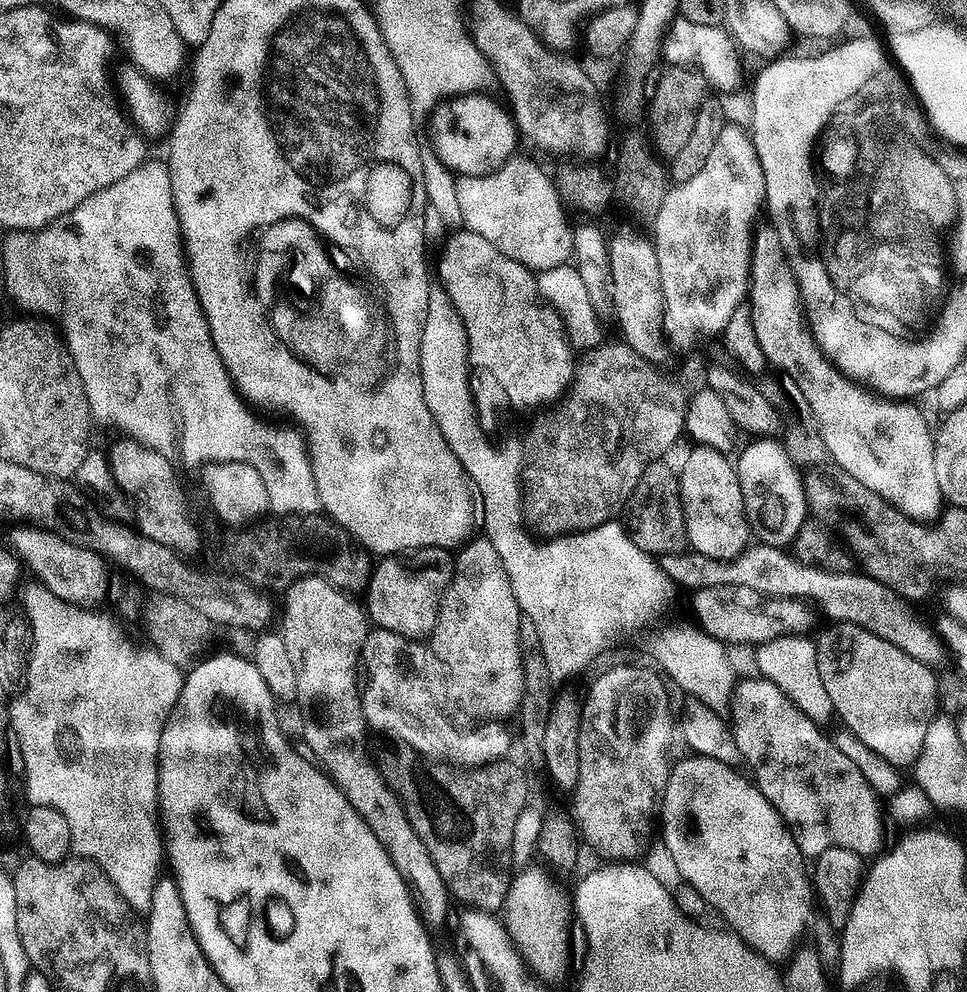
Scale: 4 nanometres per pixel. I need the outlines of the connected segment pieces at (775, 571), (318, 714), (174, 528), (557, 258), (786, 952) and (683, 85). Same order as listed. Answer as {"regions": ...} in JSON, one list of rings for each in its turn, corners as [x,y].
{"regions":[[[[753,543],[733,560],[707,561],[708,577],[688,576],[684,584],[688,590],[697,588],[727,589],[727,584],[737,584],[752,592],[761,592],[764,598],[797,598],[802,601],[814,600],[822,604],[830,620],[842,624],[857,624],[901,648],[906,654],[918,658],[923,664],[935,665],[936,636],[924,625],[924,620],[915,612],[913,605],[887,588],[882,582],[861,574],[856,570],[827,572],[800,564],[784,548],[769,544]]],[[[317,576],[294,581],[283,593],[282,599],[282,635],[298,678],[294,704],[300,707],[300,716],[304,719],[303,747],[340,787],[366,826],[374,830],[374,838],[382,842],[394,870],[398,870],[408,883],[412,905],[420,916],[421,924],[428,930],[440,928],[448,920],[448,887],[442,882],[442,874],[438,874],[438,866],[434,866],[434,858],[430,858],[426,846],[422,846],[422,838],[414,834],[414,826],[410,826],[399,798],[388,789],[388,782],[382,778],[373,753],[372,756],[368,753],[370,729],[364,721],[362,688],[358,682],[356,685],[356,668],[358,672],[364,639],[370,631],[365,609],[361,605],[359,608],[349,593],[341,592]]],[[[120,438],[117,441],[112,449],[107,449],[106,455],[112,466],[115,487],[120,487],[136,507],[135,527],[144,536],[154,542],[162,542],[162,546],[175,552],[189,554],[198,551],[200,532],[188,513],[188,500],[184,497],[184,488],[176,477],[177,469],[172,461],[136,440]]],[[[513,158],[502,167],[485,176],[462,176],[456,180],[458,210],[460,223],[467,231],[482,234],[486,242],[498,246],[506,258],[514,258],[522,266],[539,274],[551,267],[562,266],[573,259],[572,233],[573,227],[568,226],[565,209],[556,193],[556,185],[551,175],[547,176],[532,160]]],[[[688,754],[685,760],[680,760],[671,765],[668,781],[664,787],[664,794],[658,809],[658,828],[664,831],[664,848],[668,851],[668,856],[672,859],[672,864],[676,867],[676,872],[680,875],[679,879],[685,884],[694,886],[694,890],[698,890],[698,894],[702,894],[705,905],[709,909],[712,908],[725,920],[727,927],[735,932],[744,943],[748,944],[759,956],[763,956],[766,960],[773,962],[787,961],[792,953],[796,951],[800,940],[804,936],[804,931],[808,928],[808,915],[812,912],[812,900],[814,902],[814,884],[810,879],[810,872],[804,869],[806,857],[804,857],[800,848],[794,842],[792,832],[785,826],[784,819],[776,813],[776,807],[770,803],[759,788],[747,775],[744,776],[731,764],[723,764],[714,758],[704,757],[695,754]]],[[[665,67],[665,72],[660,77],[655,77],[650,88],[650,99],[646,104],[646,120],[648,116],[648,132],[651,151],[661,161],[671,162],[682,150],[683,144],[690,138],[694,130],[694,122],[698,118],[698,110],[706,98],[704,91],[709,91],[709,84],[704,80],[704,75],[695,68]]]]}

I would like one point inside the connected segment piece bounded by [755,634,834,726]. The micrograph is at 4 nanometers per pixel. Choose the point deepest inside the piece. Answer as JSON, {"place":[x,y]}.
{"place":[790,662]}

